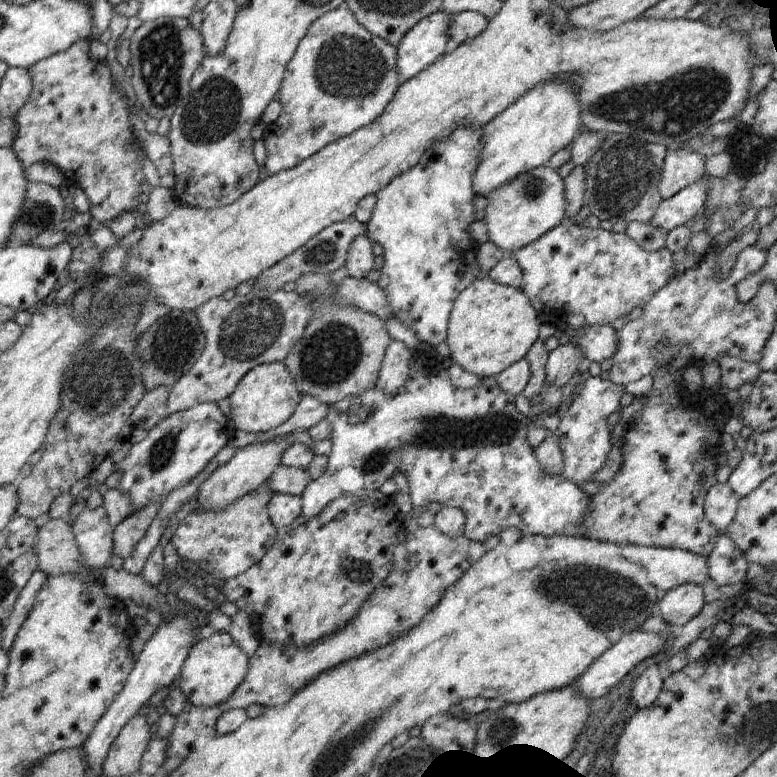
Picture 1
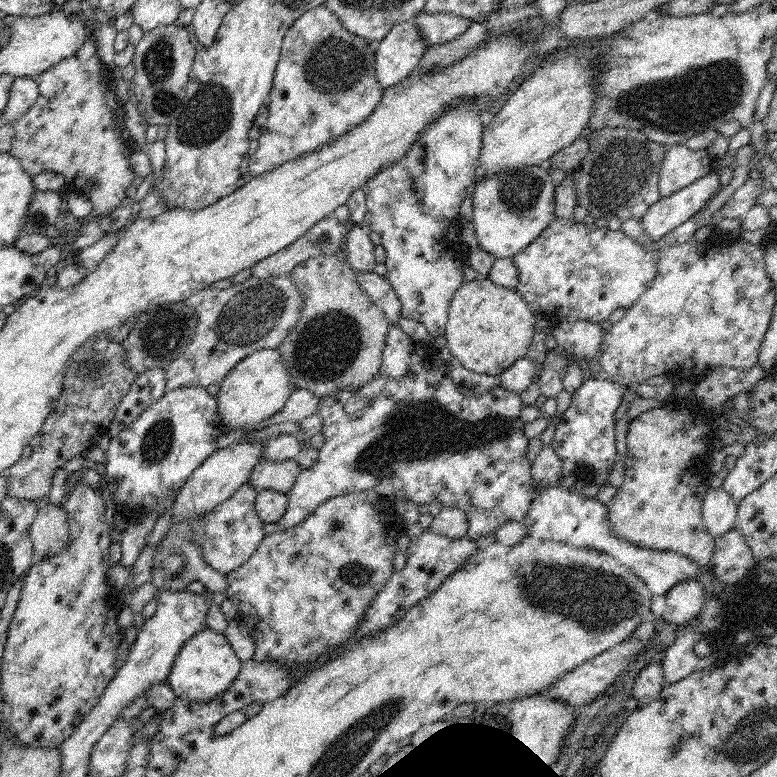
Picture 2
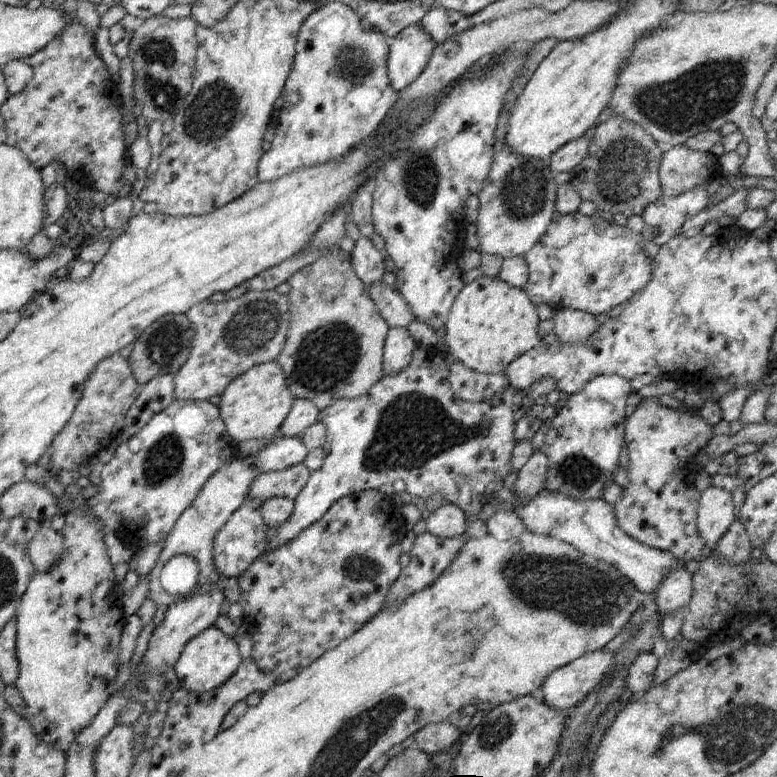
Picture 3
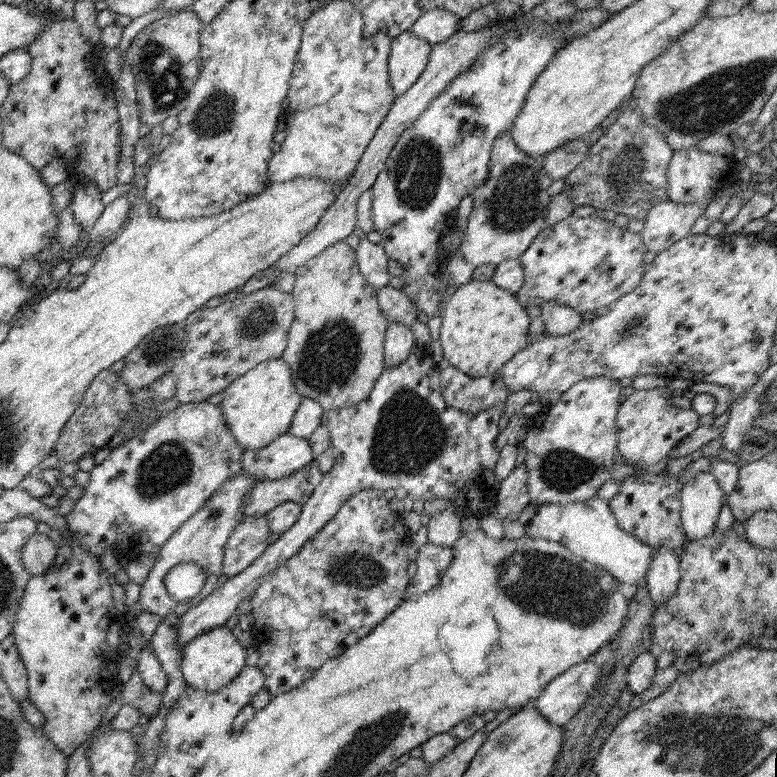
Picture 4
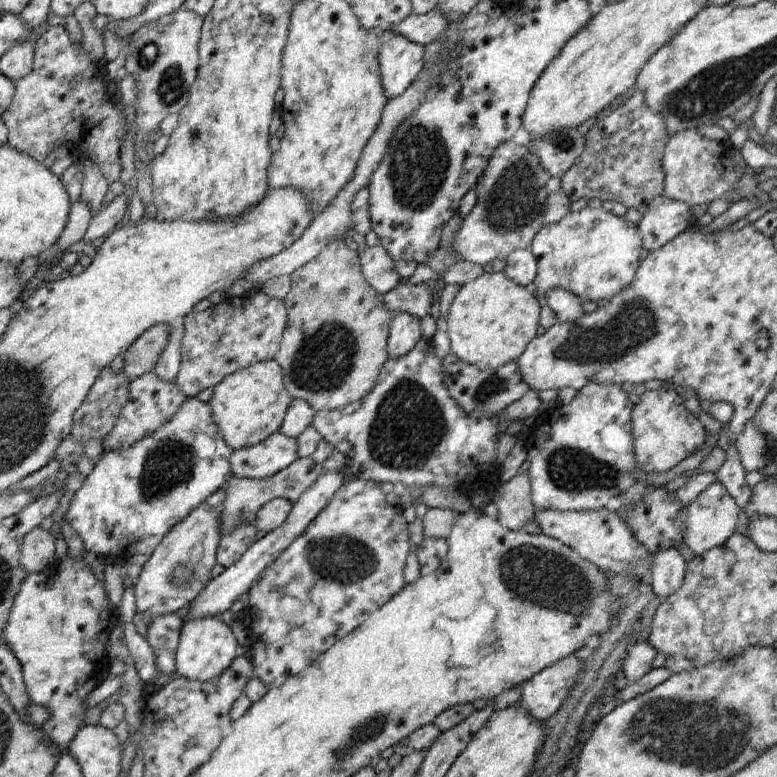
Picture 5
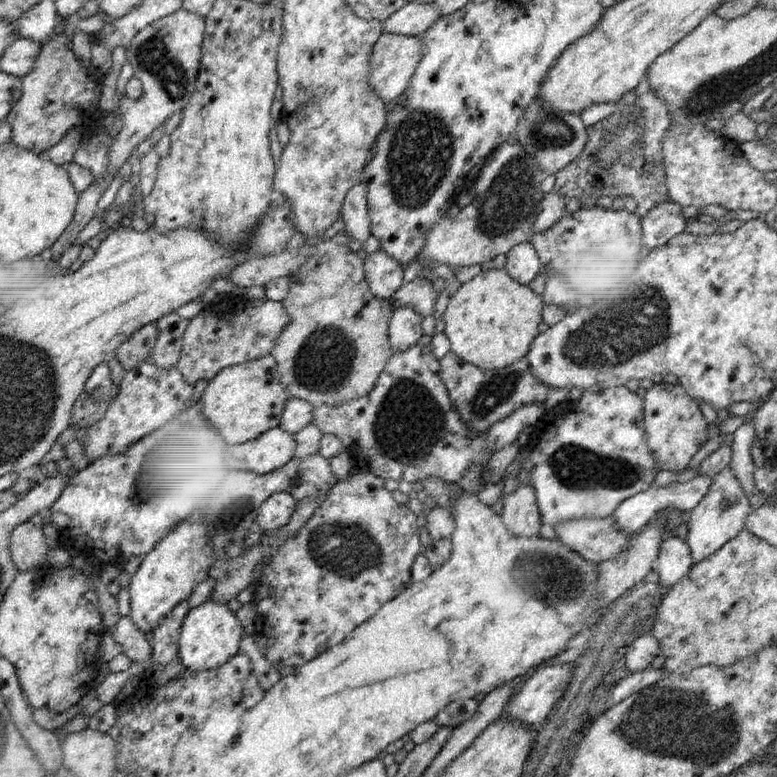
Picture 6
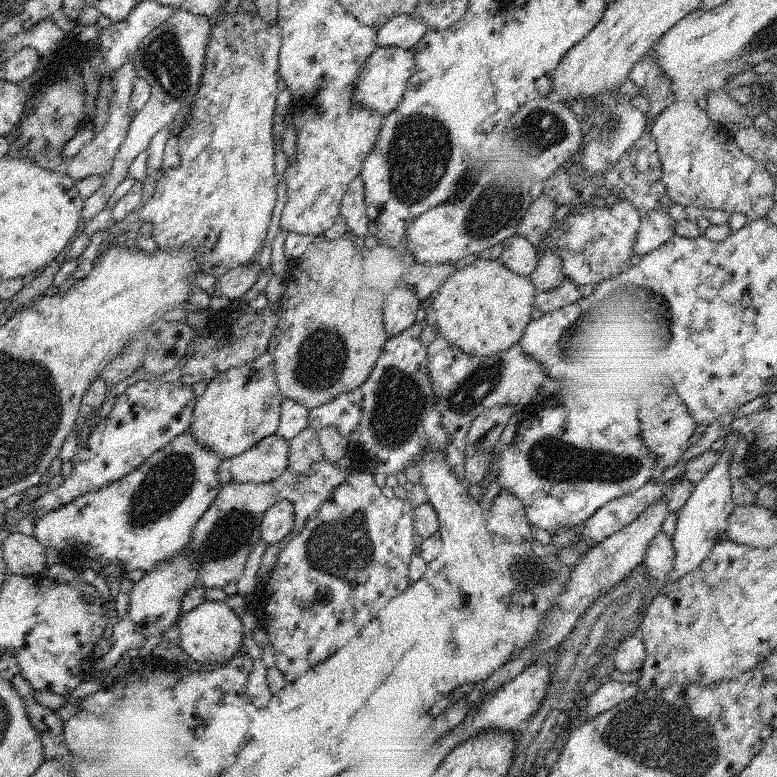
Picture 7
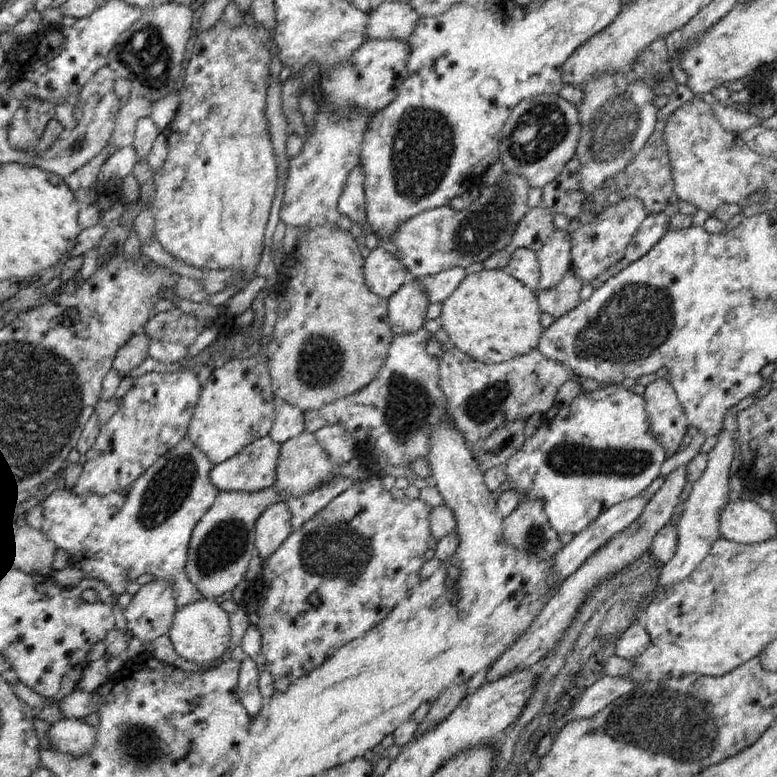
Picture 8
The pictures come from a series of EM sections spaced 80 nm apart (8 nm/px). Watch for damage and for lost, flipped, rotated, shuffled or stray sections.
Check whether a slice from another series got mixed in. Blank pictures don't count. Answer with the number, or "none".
none

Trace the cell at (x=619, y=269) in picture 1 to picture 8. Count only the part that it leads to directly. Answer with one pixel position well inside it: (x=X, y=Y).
(x=599, y=243)

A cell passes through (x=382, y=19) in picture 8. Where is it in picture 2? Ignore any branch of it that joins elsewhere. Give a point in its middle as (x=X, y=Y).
(x=439, y=29)

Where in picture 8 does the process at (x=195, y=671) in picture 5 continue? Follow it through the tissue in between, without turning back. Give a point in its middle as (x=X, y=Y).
(x=200, y=633)

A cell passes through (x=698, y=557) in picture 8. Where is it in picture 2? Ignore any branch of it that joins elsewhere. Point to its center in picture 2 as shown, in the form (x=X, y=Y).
(x=719, y=509)

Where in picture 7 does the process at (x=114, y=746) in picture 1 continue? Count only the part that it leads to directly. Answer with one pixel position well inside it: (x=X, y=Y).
(x=87, y=734)

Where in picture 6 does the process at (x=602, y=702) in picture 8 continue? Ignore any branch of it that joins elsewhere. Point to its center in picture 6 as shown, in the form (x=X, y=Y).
(x=640, y=680)

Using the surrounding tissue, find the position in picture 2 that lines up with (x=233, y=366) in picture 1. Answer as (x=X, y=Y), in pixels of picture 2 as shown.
(x=229, y=353)

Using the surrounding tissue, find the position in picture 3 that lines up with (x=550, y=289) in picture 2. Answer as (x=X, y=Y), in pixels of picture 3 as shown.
(x=556, y=286)

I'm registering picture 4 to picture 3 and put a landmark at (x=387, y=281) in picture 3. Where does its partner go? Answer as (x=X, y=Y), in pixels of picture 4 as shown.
(x=386, y=281)

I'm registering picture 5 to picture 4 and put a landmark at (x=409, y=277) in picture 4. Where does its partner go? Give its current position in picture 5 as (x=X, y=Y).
(x=413, y=276)

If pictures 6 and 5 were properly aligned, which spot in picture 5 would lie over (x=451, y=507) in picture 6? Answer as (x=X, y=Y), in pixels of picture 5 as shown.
(x=444, y=505)

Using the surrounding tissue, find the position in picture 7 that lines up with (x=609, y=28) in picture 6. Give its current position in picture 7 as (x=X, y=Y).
(x=601, y=24)

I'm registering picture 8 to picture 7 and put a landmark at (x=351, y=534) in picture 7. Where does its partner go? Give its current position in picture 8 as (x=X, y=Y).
(x=350, y=538)

